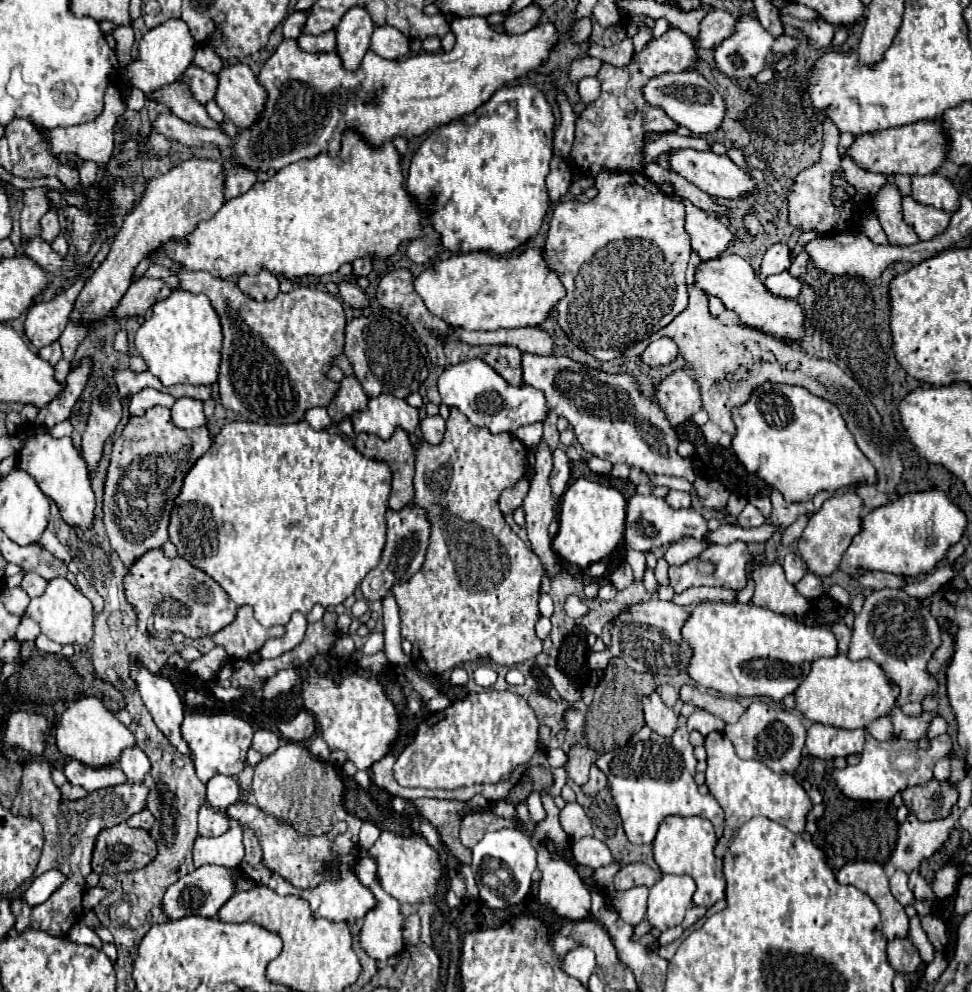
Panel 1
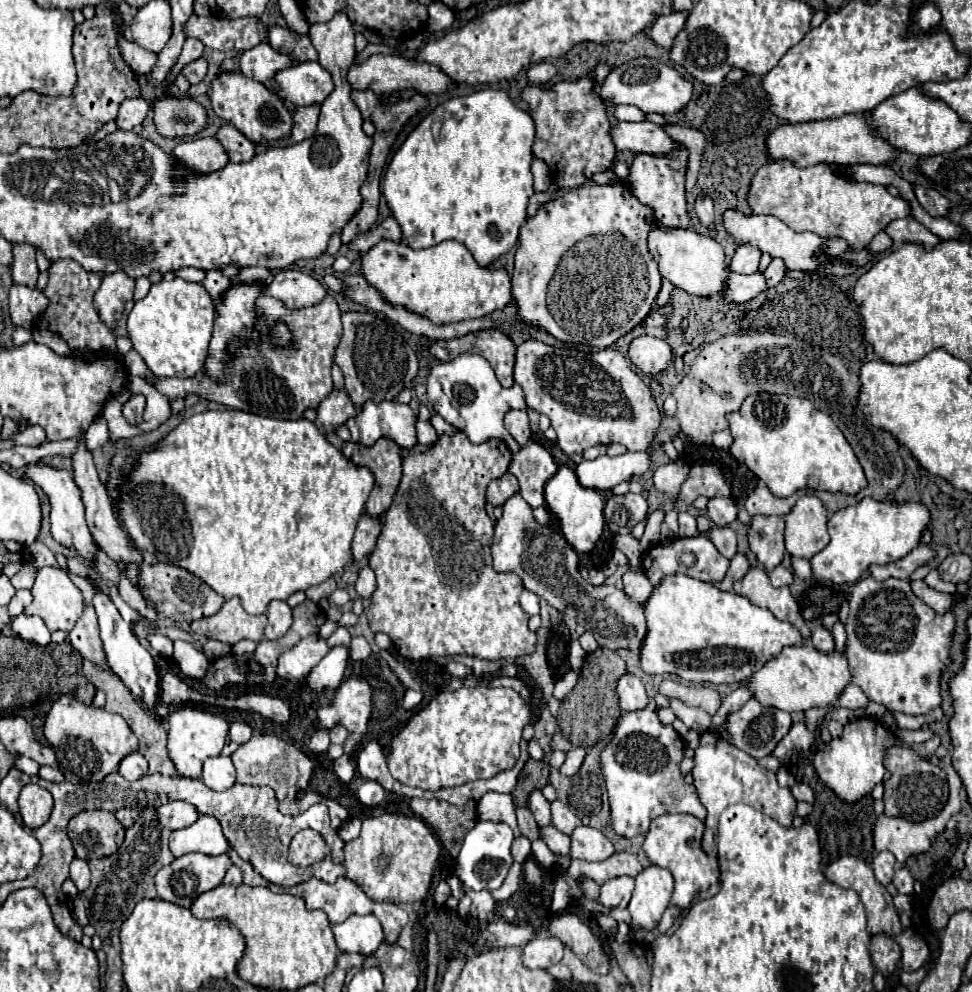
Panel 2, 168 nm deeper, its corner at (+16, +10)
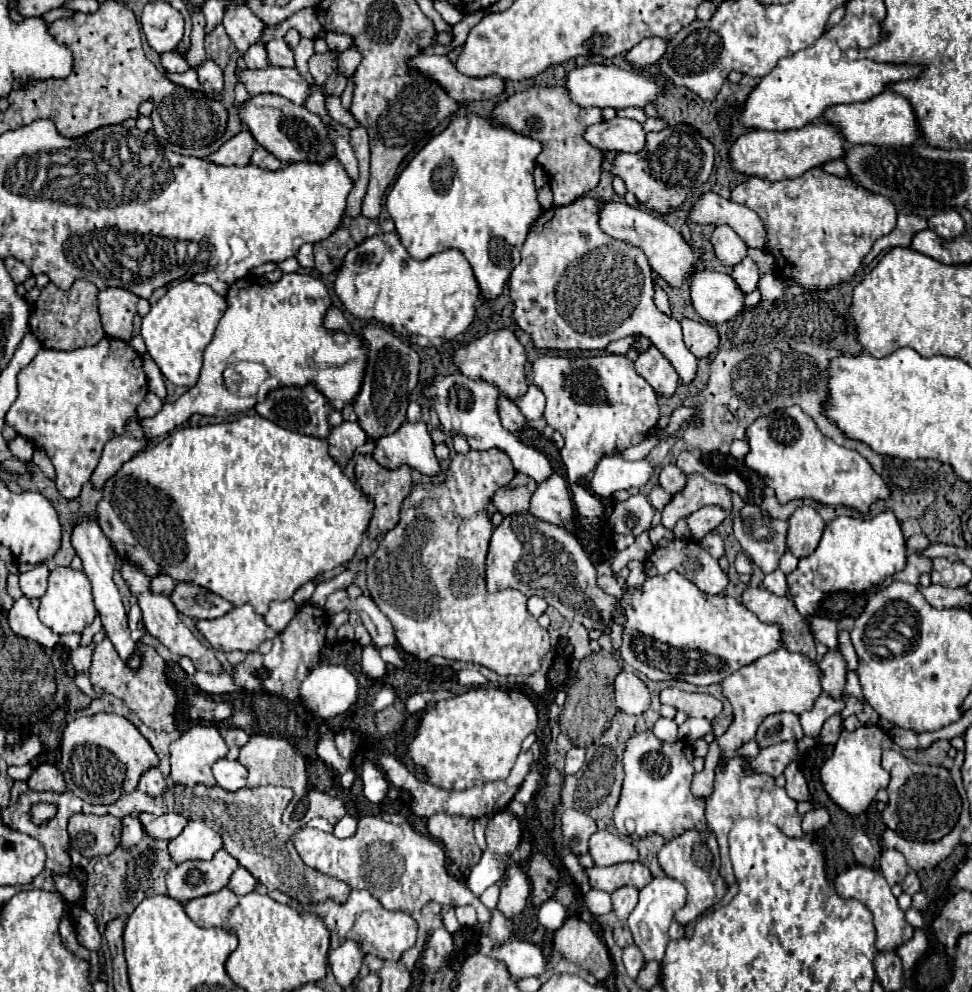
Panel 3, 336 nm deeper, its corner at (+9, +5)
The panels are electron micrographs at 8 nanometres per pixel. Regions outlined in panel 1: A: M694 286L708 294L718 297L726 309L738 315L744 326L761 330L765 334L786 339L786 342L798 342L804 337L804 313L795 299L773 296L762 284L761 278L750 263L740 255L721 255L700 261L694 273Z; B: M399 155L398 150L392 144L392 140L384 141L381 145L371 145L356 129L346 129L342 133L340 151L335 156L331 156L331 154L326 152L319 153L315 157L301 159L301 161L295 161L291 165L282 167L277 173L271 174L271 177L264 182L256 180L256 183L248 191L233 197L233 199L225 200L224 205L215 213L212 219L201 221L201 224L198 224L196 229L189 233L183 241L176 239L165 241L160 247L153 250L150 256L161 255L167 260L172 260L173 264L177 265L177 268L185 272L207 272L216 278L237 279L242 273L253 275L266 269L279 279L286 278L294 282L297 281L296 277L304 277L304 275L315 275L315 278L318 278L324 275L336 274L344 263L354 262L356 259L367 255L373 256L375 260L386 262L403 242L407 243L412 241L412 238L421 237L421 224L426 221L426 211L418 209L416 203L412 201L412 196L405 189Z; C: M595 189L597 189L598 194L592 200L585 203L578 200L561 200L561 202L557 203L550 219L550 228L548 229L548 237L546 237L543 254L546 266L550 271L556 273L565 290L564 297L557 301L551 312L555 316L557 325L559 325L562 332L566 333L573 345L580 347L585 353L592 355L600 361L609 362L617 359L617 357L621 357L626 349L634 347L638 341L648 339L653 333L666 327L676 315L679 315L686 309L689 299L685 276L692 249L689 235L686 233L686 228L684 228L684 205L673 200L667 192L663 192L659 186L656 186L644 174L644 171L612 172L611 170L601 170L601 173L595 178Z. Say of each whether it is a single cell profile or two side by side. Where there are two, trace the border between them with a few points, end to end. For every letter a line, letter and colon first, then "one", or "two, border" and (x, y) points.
A: one
B: one
C: one

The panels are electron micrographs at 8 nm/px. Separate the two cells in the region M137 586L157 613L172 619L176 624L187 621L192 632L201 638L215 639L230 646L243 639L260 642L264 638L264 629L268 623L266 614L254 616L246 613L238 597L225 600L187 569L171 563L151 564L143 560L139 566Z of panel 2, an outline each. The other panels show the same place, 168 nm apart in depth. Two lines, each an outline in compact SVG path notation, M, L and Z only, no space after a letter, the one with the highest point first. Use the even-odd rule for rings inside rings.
M143 560L139 566L137 586L142 596L157 613L166 619L172 619L176 624L186 621L190 624L197 619L211 617L222 608L222 604L225 602L224 597L218 595L200 577L196 577L187 569L171 563L156 562L151 564L145 563Z
M227 599L222 608L211 615L192 621L192 632L201 638L215 639L233 646L238 641L251 640L260 642L264 638L264 629L268 623L266 614L250 615L244 611L240 599Z

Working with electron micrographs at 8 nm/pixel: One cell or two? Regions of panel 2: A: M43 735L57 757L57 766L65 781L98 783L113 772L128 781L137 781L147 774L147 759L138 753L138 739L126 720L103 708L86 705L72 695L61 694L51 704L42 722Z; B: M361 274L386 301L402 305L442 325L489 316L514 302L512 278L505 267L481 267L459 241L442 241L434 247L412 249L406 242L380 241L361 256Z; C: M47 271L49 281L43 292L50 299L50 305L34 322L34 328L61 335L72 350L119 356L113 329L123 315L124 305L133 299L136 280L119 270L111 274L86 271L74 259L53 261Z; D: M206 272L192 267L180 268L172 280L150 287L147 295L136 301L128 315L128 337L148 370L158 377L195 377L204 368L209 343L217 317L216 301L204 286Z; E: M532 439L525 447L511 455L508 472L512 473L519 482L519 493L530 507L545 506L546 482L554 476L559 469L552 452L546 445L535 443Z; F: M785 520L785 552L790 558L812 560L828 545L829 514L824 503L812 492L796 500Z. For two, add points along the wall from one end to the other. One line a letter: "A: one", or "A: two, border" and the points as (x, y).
A: two, border (136, 751), (134, 750), (126, 754), (119, 761), (116, 768), (117, 771)
B: one
C: two, border (107, 274), (93, 294), (92, 306), (99, 318), (112, 330)
D: two, border (175, 276), (189, 281), (203, 284)
E: one
F: one

